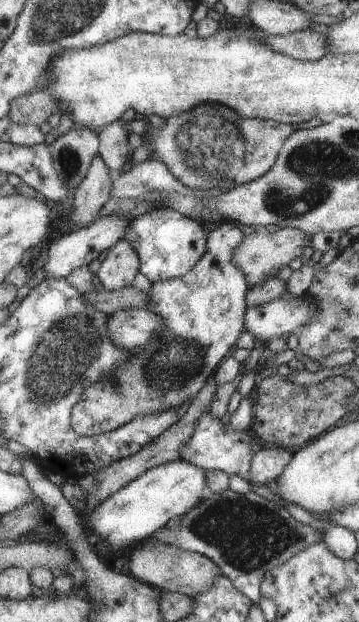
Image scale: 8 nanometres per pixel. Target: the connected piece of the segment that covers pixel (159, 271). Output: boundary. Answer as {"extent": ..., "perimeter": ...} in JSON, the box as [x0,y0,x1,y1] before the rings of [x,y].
{"extent":[123,208,209,282],"perimeter":[[[160,208],[134,217],[124,229],[123,238],[129,241],[141,259],[140,272],[150,282],[183,277],[205,254],[209,228],[199,219],[182,216],[171,208]]]}

